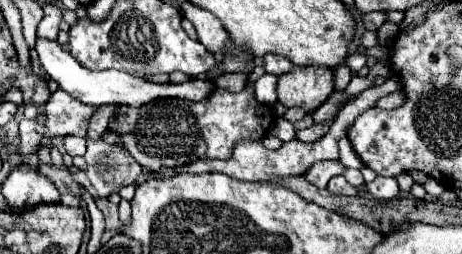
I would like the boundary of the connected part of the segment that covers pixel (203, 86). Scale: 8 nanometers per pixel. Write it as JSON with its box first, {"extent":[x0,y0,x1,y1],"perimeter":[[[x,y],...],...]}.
{"extent":[34,37,216,107],"perimeter":[[[44,37],[36,39],[34,49],[38,51],[40,63],[46,69],[46,73],[50,75],[50,79],[58,81],[58,85],[70,93],[74,99],[78,99],[84,105],[92,105],[92,107],[100,107],[100,105],[130,105],[130,107],[142,107],[150,101],[156,99],[186,99],[186,101],[202,101],[206,99],[216,85],[210,81],[202,81],[202,79],[194,79],[194,81],[184,81],[184,83],[152,83],[152,81],[144,81],[142,77],[124,73],[124,71],[90,71],[84,69],[68,51],[64,51],[56,41],[46,41]]]}

